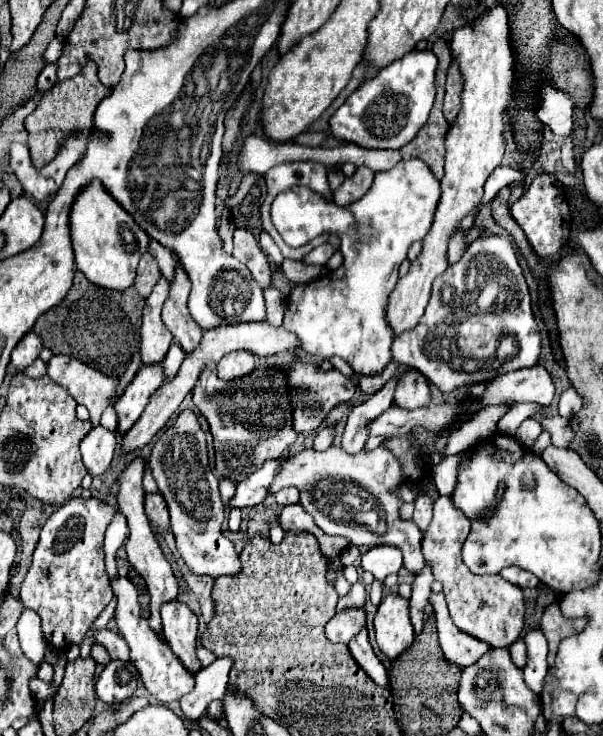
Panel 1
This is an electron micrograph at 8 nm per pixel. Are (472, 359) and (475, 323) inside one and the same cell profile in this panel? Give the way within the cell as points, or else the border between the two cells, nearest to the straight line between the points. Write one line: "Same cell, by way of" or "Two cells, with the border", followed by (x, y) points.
Same cell, by way of (474, 341)

